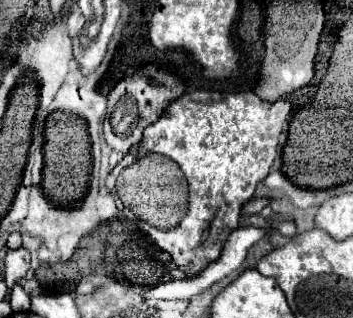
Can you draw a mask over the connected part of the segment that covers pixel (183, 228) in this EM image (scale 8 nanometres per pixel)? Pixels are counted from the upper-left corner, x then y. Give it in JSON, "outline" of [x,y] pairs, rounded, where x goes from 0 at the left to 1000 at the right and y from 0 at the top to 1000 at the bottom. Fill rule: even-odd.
{"outline":[[[558,280],[547,292],[524,292],[507,305],[479,343],[405,412],[405,437],[388,456],[382,481],[360,481],[331,525],[303,557],[309,601],[326,601],[326,563],[377,500],[411,487],[411,475],[456,475],[456,487],[479,487],[507,513],[518,550],[535,569],[535,664],[524,689],[490,726],[456,726],[445,714],[405,720],[405,739],[433,764],[433,777],[484,802],[484,821],[524,871],[564,865],[592,827],[615,821],[626,802],[632,764],[643,739],[677,714],[683,651],[717,619],[717,601],[739,563],[756,557],[773,500],[785,487],[790,425],[802,418],[802,393],[813,387],[813,362],[824,355],[824,324],[813,311],[790,311],[779,324],[756,324],[734,311],[717,286],[609,286],[609,280]]]}

